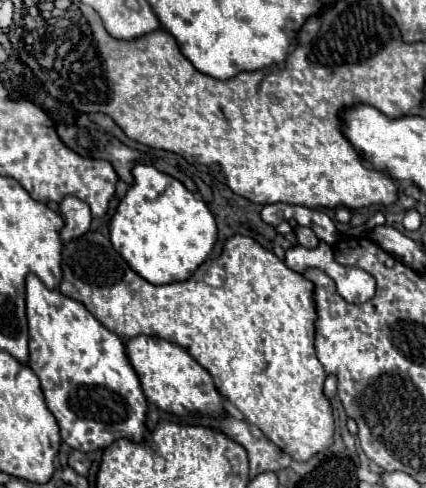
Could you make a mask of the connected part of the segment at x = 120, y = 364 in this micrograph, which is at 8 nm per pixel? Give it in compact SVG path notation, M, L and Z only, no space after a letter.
M34 273L26 277L26 317L30 327L28 365L40 379L46 405L58 421L62 441L76 451L106 449L120 437L142 441L146 421L146 397L128 357L124 355L124 341L108 331L100 321L96 321L94 315L80 301L74 301L58 293L56 289L48 289Z

